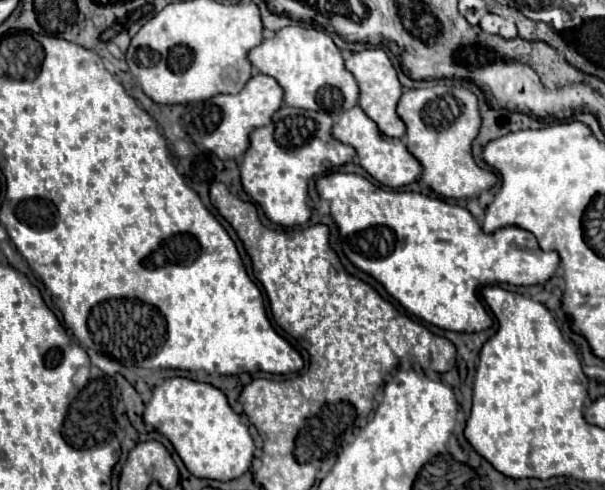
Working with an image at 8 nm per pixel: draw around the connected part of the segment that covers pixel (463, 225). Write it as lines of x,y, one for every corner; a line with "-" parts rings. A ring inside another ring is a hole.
330,172
316,180
316,192
330,202
330,216
336,224
340,248
344,256
362,272
370,274
384,290
398,300
410,314
428,324
454,332
480,332
492,326
484,304
480,302
480,288
488,284
514,284
532,286
544,284
558,268
560,258
556,252
540,250
536,238
518,228
506,226
492,234
484,234
478,222
462,206
446,204
422,196
418,192
382,190
368,178
346,172

